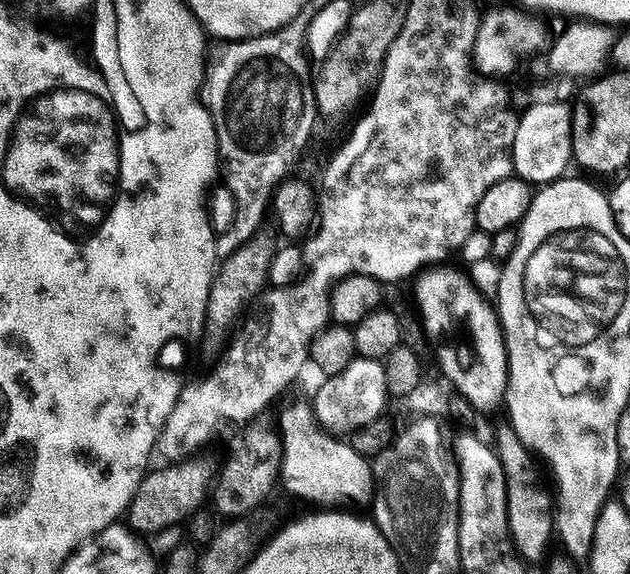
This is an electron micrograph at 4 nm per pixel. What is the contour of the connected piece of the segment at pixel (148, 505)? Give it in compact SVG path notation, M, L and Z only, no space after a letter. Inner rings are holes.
M198 459L166 463L163 466L163 469L151 468L142 478L128 510L129 528L142 535L151 535L173 525L181 526L185 517L192 516L201 507L202 500L208 497L212 477L206 474L205 467Z

